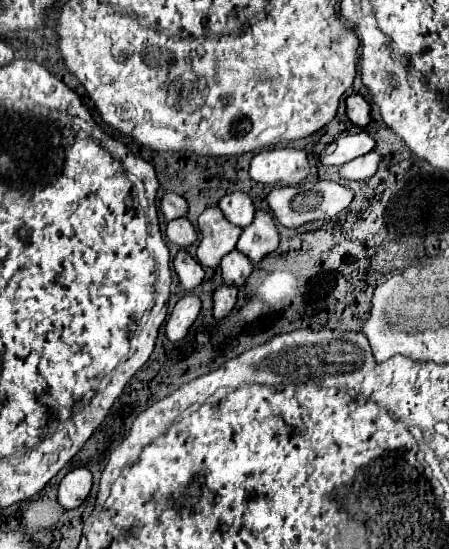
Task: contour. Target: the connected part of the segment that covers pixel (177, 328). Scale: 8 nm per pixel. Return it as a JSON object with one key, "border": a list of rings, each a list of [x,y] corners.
{"border":[[[186,294],[172,310],[168,322],[166,322],[166,338],[170,342],[178,342],[180,338],[184,338],[190,330],[190,326],[194,324],[194,320],[200,314],[200,298],[194,294]]]}

